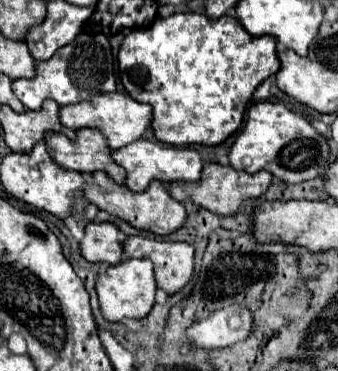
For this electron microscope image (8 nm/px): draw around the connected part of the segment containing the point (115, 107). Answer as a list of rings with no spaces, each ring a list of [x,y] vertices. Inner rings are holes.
[[[107,93],[107,95],[95,95],[95,99],[87,99],[83,103],[61,107],[59,119],[69,129],[83,129],[83,127],[99,129],[107,139],[107,145],[111,149],[119,149],[137,141],[147,131],[151,123],[151,107],[147,103],[131,99],[127,93]]]

